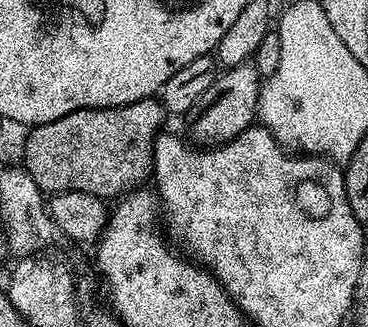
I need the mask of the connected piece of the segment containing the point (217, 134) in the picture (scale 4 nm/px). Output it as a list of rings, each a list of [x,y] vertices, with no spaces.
[[[252,63],[234,65],[223,70],[221,77],[217,76],[207,91],[200,94],[198,103],[193,107],[188,121],[187,136],[196,143],[207,143],[209,146],[223,145],[224,142],[237,137],[242,131],[252,128],[258,117],[258,102],[262,78]]]

